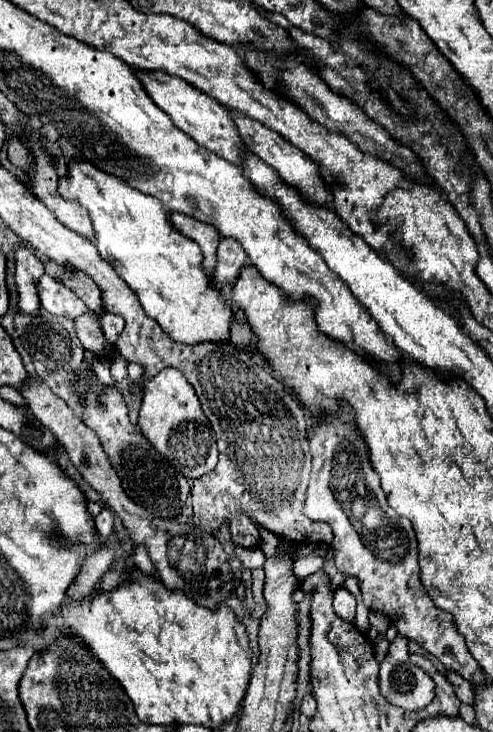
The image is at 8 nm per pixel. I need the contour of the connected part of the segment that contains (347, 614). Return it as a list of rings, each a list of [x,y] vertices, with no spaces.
[[[340,587],[340,589],[334,591],[334,613],[336,613],[338,617],[342,617],[344,621],[354,623],[356,599],[354,599],[354,595],[352,595],[348,589],[344,589],[344,587]]]

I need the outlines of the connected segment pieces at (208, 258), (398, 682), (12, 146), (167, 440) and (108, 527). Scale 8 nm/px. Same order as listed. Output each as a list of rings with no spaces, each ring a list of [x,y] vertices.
[[[170,213],[170,223],[174,225],[176,231],[184,233],[188,239],[192,239],[194,243],[200,245],[202,253],[204,253],[204,267],[208,271],[214,271],[216,267],[216,249],[218,249],[218,231],[194,217],[182,215],[182,213]]]
[[[398,635],[380,663],[380,691],[390,703],[420,711],[434,699],[434,681],[408,659],[408,639]]]
[[[14,135],[14,139],[8,139],[6,147],[8,147],[8,157],[10,157],[10,161],[12,161],[16,167],[20,167],[22,171],[26,171],[26,169],[30,167],[30,151],[22,145],[22,139],[16,139],[16,135]]]
[[[162,369],[154,379],[148,379],[142,389],[142,407],[138,425],[150,443],[188,479],[210,473],[218,463],[216,439],[212,435],[210,421],[202,413],[200,401],[178,369]]]
[[[102,509],[100,515],[96,515],[96,531],[102,539],[108,539],[108,535],[112,535],[114,531],[114,513],[110,509]]]

